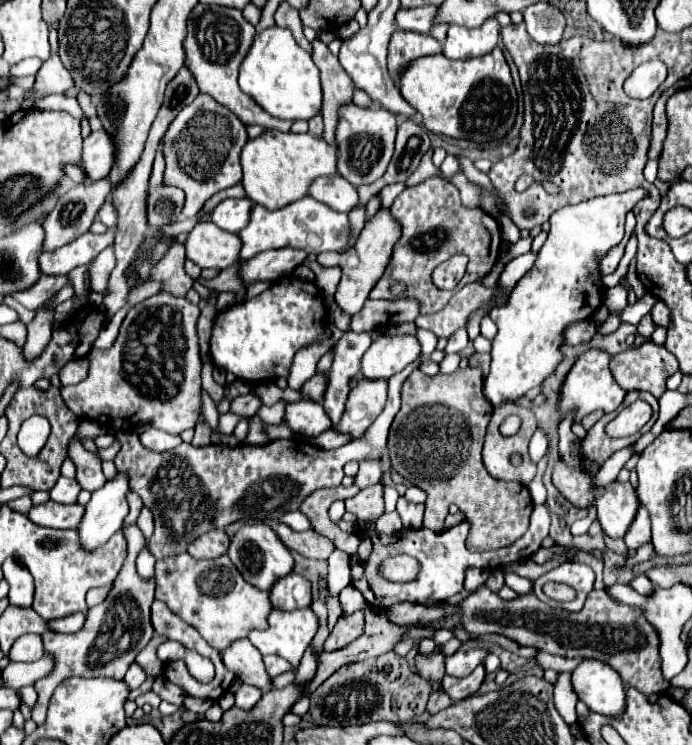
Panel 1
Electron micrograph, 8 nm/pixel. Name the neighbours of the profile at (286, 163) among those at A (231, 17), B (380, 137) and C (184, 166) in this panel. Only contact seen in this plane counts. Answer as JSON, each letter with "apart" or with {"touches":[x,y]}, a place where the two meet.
{"A":{"touches":[277,129]},"B":{"touches":[336,158]},"C":{"touches":[239,160]}}

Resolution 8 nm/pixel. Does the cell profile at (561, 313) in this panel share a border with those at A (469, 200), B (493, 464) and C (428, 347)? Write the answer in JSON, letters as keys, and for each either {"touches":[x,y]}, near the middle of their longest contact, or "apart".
{"A":"apart","B":{"touches":[506,401]},"C":"apart"}

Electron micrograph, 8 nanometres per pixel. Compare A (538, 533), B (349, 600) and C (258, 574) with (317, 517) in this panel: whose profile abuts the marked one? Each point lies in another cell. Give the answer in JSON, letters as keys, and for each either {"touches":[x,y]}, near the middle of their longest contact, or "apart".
{"A":{"touches":[353,496]},"B":"apart","C":"apart"}

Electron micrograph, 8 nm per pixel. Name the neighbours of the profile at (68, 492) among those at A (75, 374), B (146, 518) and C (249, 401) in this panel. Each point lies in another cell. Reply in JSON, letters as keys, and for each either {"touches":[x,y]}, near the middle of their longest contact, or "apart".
{"A":"apart","B":"apart","C":"apart"}

